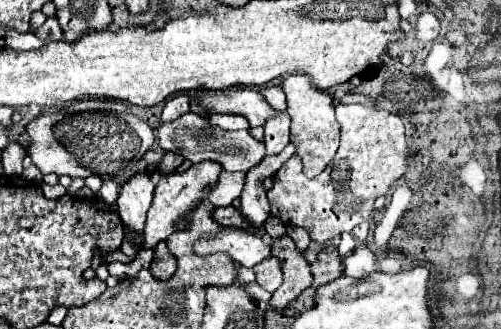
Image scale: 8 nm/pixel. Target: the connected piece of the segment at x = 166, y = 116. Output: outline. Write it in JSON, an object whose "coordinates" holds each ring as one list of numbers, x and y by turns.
{"coordinates":[[178,94,178,96,174,96,174,98,170,98,170,100,166,102,166,106,164,106,164,110,162,110,162,120,172,122,172,120,176,120,178,116,182,116,182,114,188,112,188,110,190,110,190,100,188,100,188,96,186,96,186,94]]}

